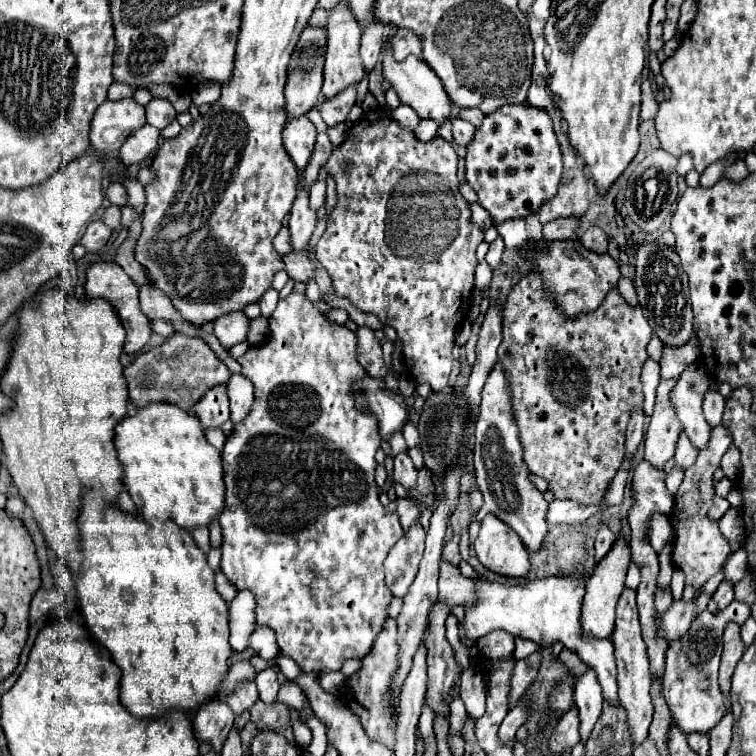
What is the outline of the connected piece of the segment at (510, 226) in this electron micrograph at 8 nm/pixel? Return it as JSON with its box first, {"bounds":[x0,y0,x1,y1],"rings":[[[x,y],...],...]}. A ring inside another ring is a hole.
{"bounds":[495,219,539,247],"rings":[[[513,219],[513,221],[505,221],[501,225],[495,225],[499,235],[505,241],[505,247],[525,247],[531,239],[539,241],[535,237],[531,237],[531,233],[527,231],[527,221],[523,219]]]}

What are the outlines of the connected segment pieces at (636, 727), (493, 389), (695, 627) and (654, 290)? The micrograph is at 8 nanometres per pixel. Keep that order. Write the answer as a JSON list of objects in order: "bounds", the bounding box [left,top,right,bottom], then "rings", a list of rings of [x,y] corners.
[{"bounds":[609,587,653,745],"rings":[[[625,587],[619,601],[617,601],[617,617],[615,617],[615,629],[609,637],[609,641],[615,647],[615,659],[617,659],[617,683],[619,683],[619,699],[627,711],[627,725],[629,725],[629,743],[639,745],[647,737],[651,717],[653,717],[653,705],[649,697],[649,683],[651,683],[651,671],[647,665],[647,645],[641,637],[641,625],[637,617],[637,605],[635,605],[635,591]]]},{"bounds":[473,365,549,551],"rings":[[[495,365],[495,369],[491,369],[483,389],[483,401],[479,407],[479,417],[475,427],[473,451],[475,451],[475,477],[485,497],[485,503],[477,513],[477,519],[481,521],[489,513],[497,515],[515,533],[519,533],[521,541],[529,551],[537,551],[547,533],[545,511],[549,503],[543,499],[541,491],[537,491],[535,485],[529,481],[529,469],[523,461],[523,449],[521,449],[517,425],[513,421],[509,393],[507,393],[507,379],[501,365]]]},{"bounds":[663,601,751,733],"rings":[[[731,601],[731,605],[719,613],[703,611],[699,621],[693,621],[689,631],[673,641],[667,649],[667,669],[663,677],[665,701],[671,709],[673,721],[681,727],[683,733],[709,733],[727,713],[725,699],[717,685],[717,669],[723,649],[723,629],[729,621],[747,621],[751,615],[749,605],[741,601]]]},{"bounds":[635,243,693,349],"rings":[[[661,243],[637,245],[637,275],[635,275],[637,299],[643,305],[647,323],[653,327],[655,335],[673,349],[687,345],[693,337],[693,313],[689,303],[687,273],[681,269],[679,255]]]}]

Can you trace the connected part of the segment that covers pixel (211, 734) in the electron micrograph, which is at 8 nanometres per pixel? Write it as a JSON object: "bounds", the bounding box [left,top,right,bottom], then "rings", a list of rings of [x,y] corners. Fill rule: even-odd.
{"bounds":[193,699,235,753],"rings":[[[209,699],[197,709],[197,715],[193,719],[193,731],[195,737],[201,741],[209,741],[217,753],[221,753],[221,747],[227,739],[229,729],[233,727],[235,715],[229,709],[229,705],[223,699]]]}

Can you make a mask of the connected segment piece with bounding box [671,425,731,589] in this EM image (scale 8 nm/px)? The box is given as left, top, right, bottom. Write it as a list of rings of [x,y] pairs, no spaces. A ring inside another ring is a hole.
[[[719,425],[719,429],[711,431],[711,441],[699,451],[695,463],[685,471],[685,477],[681,481],[681,487],[675,495],[675,511],[671,513],[671,527],[675,531],[673,539],[673,565],[679,567],[685,573],[685,585],[691,585],[699,589],[707,579],[717,575],[731,555],[731,547],[727,545],[727,539],[719,531],[719,525],[707,515],[709,507],[715,497],[713,487],[713,473],[719,467],[721,457],[731,445],[731,435],[727,435],[727,429]]]

